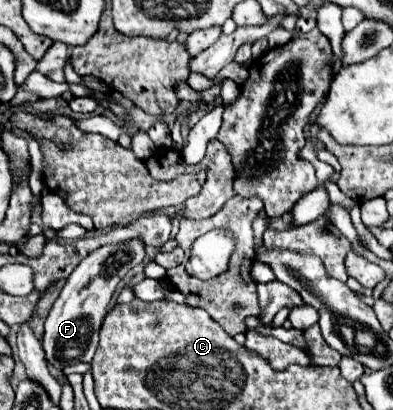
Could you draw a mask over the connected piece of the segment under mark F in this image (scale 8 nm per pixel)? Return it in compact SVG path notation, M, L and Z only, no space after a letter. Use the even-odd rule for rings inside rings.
M133 238L117 244L105 244L79 262L79 266L67 278L59 298L55 300L45 320L43 350L45 350L45 360L51 366L63 370L65 366L75 362L93 360L93 354L99 344L99 330L107 314L107 306L111 302L115 286L121 282L127 270L135 268L143 260L145 260L145 242Z

